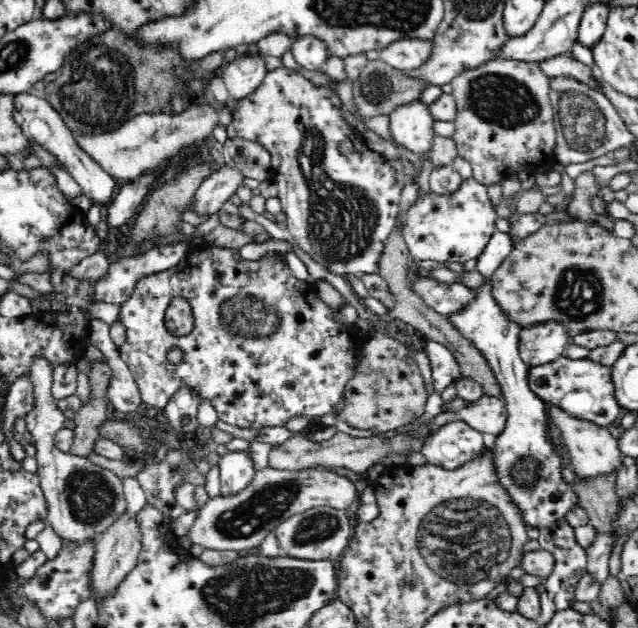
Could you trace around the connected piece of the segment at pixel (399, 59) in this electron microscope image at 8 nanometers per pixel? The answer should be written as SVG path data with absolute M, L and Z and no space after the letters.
M433 39L400 40L382 51L382 59L398 69L418 70L432 59L434 48Z

